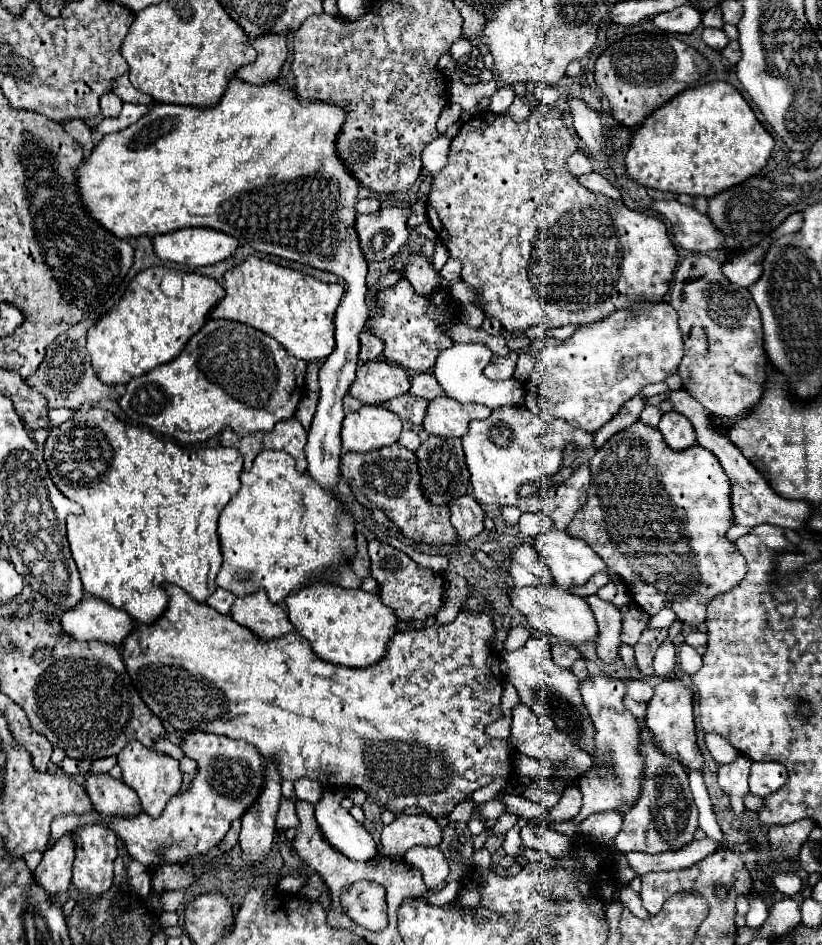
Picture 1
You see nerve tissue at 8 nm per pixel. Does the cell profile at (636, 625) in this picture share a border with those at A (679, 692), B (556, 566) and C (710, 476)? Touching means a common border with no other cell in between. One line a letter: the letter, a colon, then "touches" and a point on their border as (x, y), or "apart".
A: apart
B: apart
C: touches (642, 610)

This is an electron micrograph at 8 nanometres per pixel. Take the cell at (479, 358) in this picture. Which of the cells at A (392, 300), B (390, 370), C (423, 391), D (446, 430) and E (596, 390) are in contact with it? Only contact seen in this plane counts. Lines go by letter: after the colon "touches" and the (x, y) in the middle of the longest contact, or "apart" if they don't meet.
A: touches (439, 354)
B: apart
C: touches (437, 382)
D: touches (467, 402)
E: touches (524, 393)

